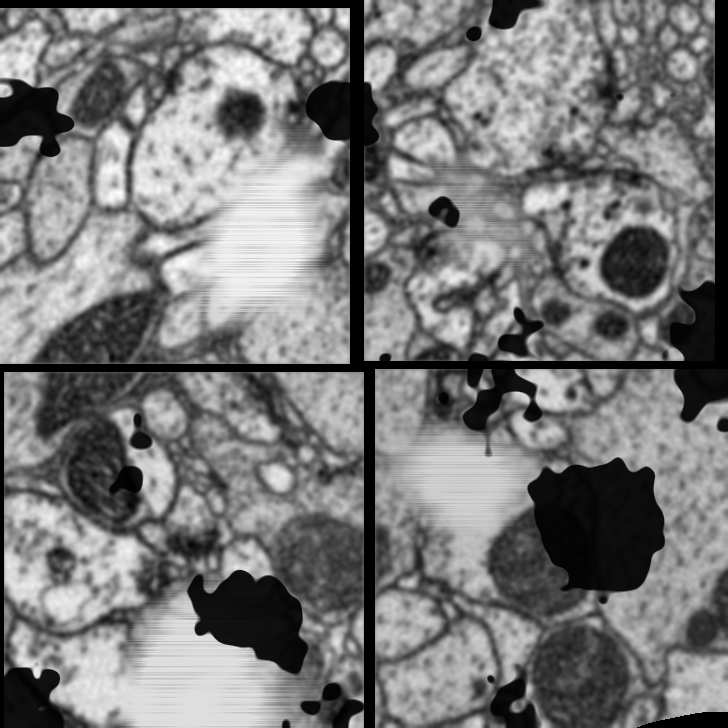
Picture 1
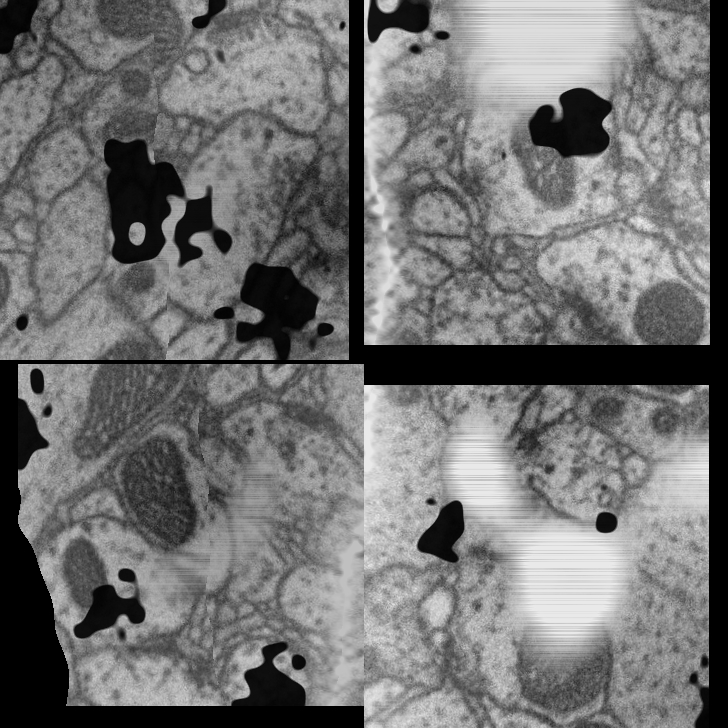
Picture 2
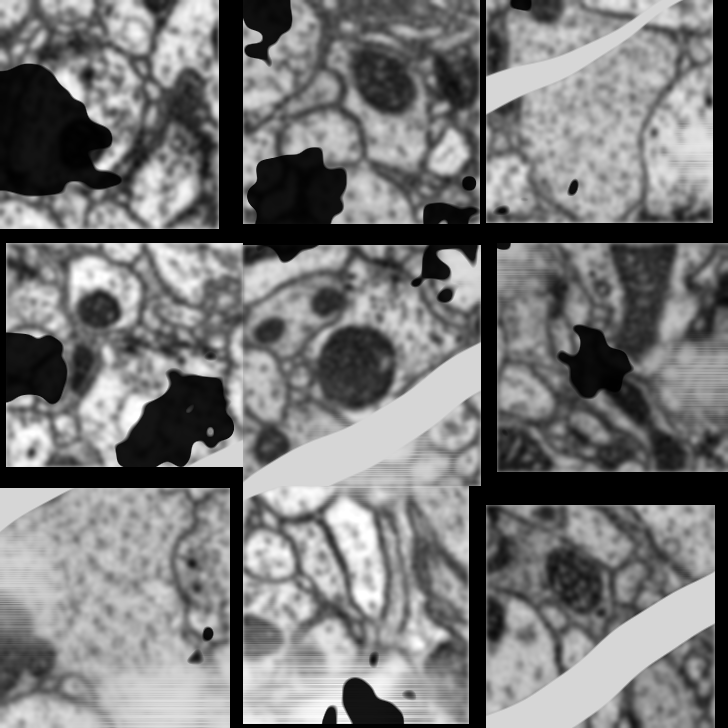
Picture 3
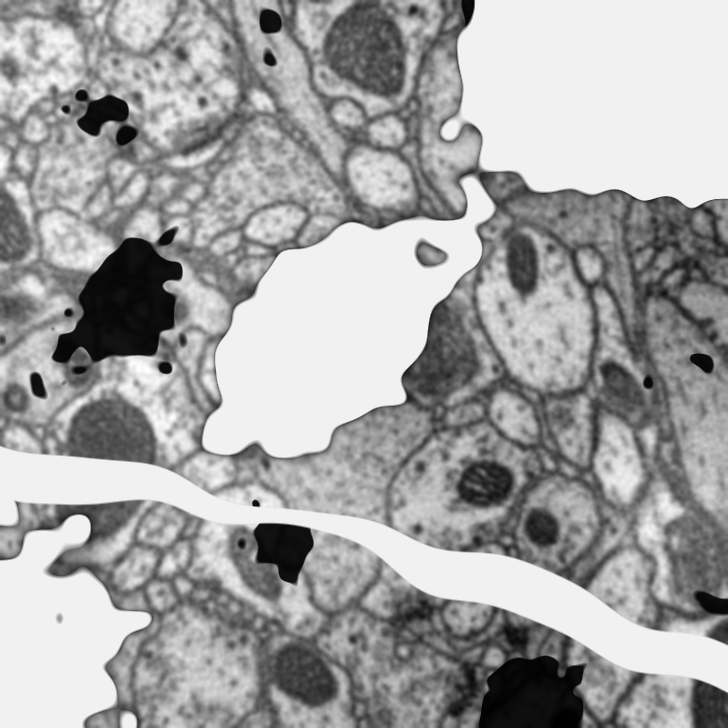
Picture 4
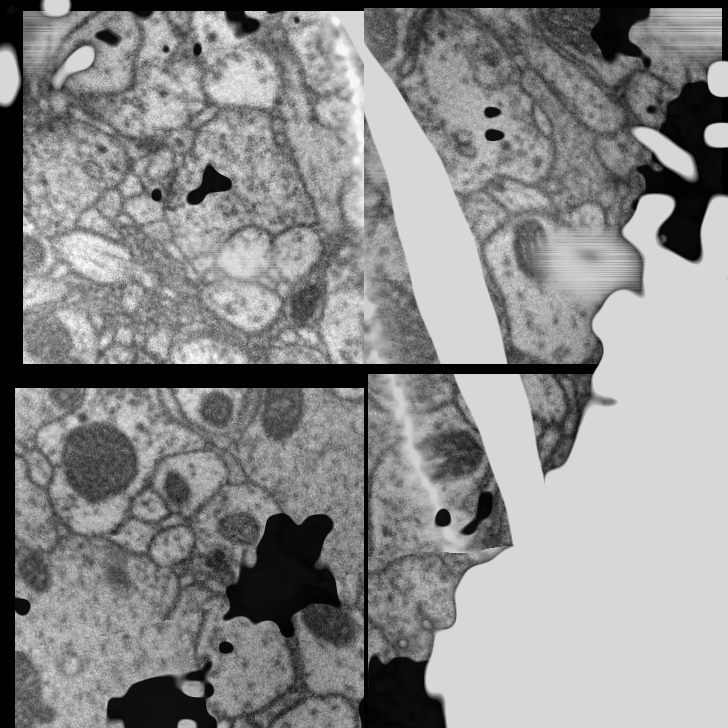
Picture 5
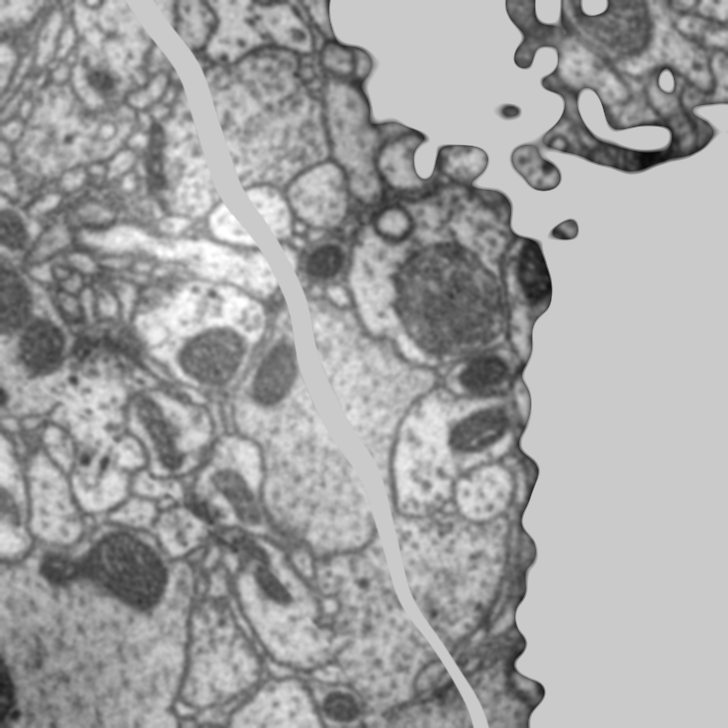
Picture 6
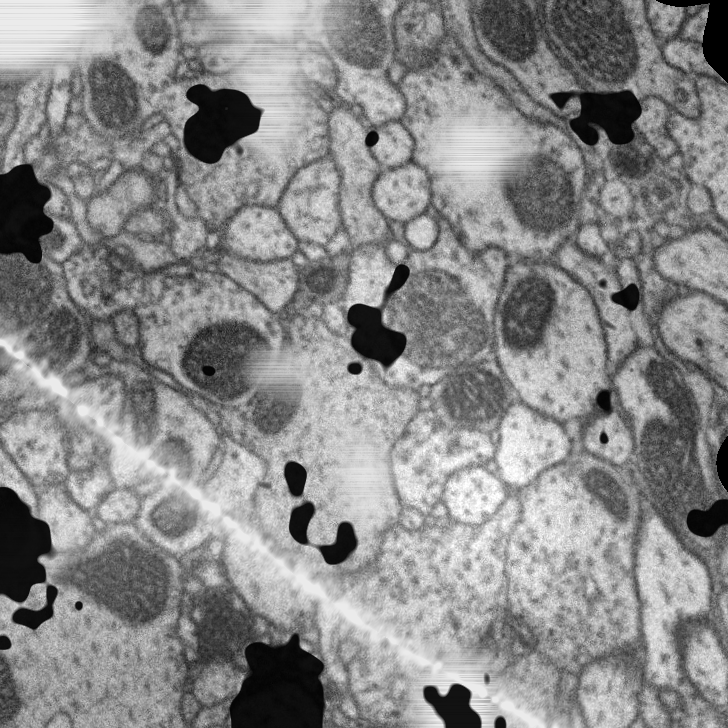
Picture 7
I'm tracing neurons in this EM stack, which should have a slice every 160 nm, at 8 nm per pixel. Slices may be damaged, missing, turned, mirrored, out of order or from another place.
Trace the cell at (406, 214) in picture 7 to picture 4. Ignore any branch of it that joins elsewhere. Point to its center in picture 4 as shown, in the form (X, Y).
(380, 180)

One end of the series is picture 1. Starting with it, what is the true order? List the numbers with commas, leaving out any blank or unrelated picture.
1, 2, 3, 4, 5, 6, 7

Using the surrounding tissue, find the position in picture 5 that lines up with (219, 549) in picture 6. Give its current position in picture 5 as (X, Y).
(206, 572)

